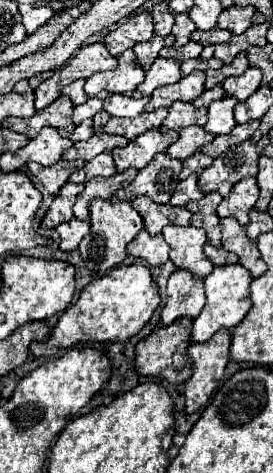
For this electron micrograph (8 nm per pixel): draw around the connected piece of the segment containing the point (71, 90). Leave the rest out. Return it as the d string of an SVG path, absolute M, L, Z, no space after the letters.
M74 80L72 84L64 86L64 88L62 88L62 94L68 96L74 106L84 104L84 102L88 100L88 96L86 96L86 92L84 92L84 80Z

